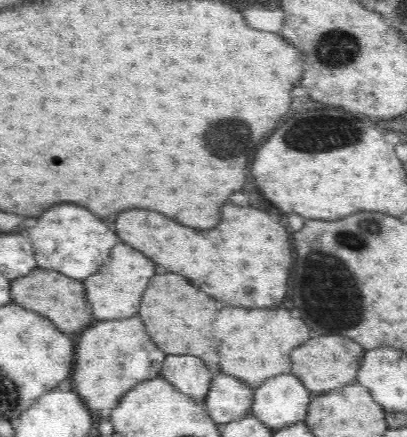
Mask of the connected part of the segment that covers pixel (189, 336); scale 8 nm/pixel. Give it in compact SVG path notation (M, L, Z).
M156 274L152 282L148 284L142 304L140 304L140 316L146 324L146 330L150 338L160 346L167 355L190 354L190 356L202 356L208 370L217 374L220 368L220 358L216 350L216 338L212 330L212 322L216 320L218 304L208 294L200 292L196 286L192 286L186 278L178 274Z

